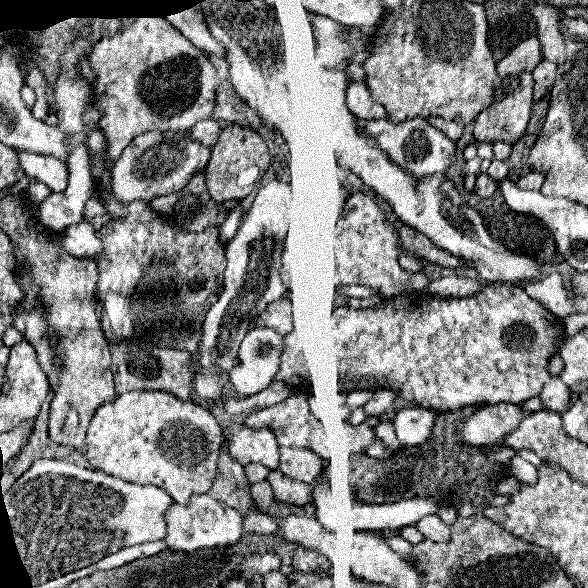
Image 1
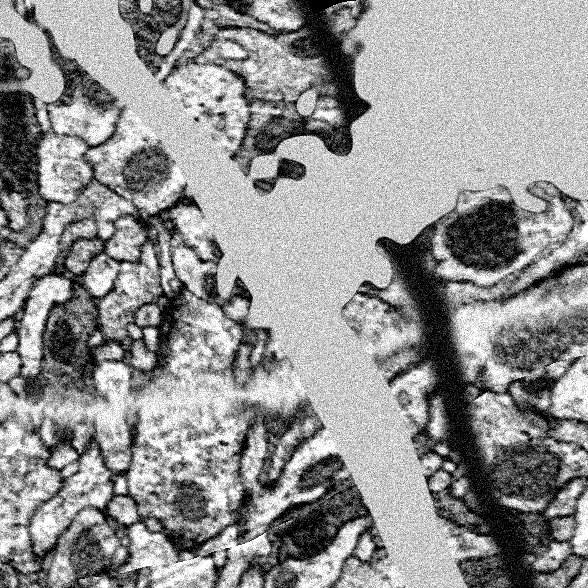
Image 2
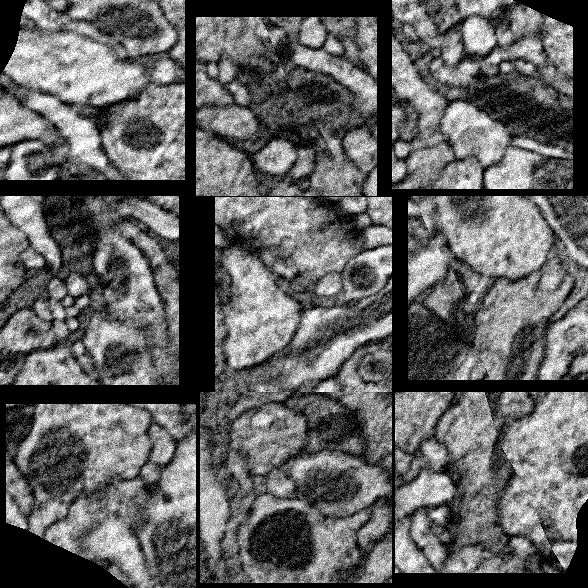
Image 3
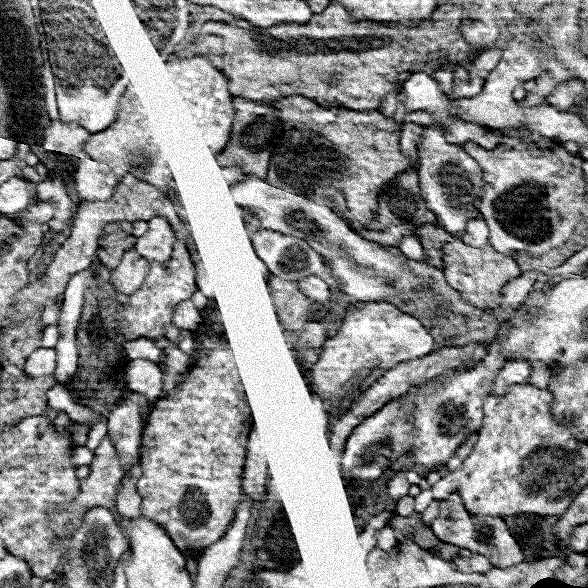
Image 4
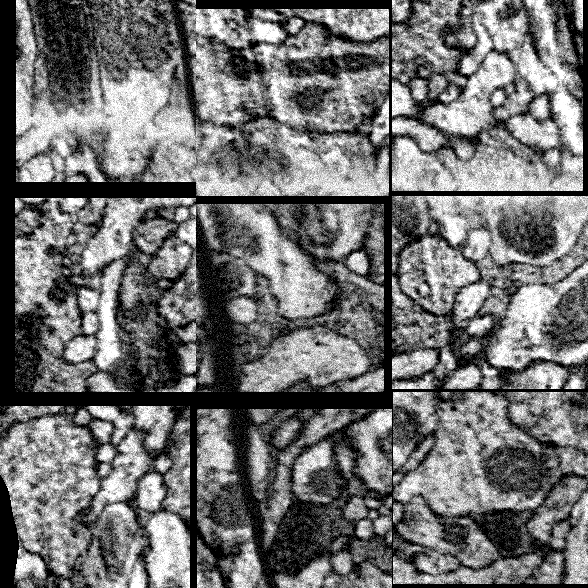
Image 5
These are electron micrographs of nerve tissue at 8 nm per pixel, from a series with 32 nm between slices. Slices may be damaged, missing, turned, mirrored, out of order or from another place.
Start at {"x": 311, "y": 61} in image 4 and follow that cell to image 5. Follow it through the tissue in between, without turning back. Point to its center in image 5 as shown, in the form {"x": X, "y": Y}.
{"x": 328, "y": 84}

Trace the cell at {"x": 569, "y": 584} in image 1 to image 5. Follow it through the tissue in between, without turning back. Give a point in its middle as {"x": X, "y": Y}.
{"x": 26, "y": 375}

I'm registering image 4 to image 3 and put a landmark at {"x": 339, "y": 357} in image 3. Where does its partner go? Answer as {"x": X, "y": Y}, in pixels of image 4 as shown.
{"x": 379, "y": 251}

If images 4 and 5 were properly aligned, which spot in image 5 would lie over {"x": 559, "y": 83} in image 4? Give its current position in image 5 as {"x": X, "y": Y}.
{"x": 539, "y": 89}

